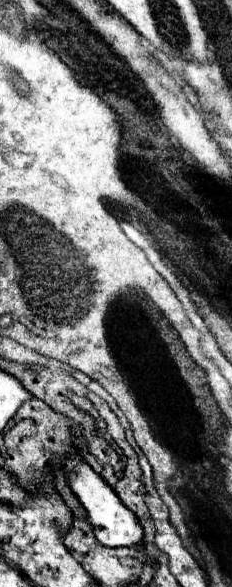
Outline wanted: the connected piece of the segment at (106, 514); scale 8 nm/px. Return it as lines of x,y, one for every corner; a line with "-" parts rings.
67,460
65,472
67,472
67,480
69,480
71,490
75,492
75,496
79,498
79,502
87,510
89,522
95,526
95,534
97,534
99,542
103,542
105,546
111,546
111,548
121,548
121,546
139,548
139,546
143,546
143,526
141,526
139,518
135,514
131,514
131,510
115,494
115,490
99,474
95,474
93,468
89,468
89,464
85,464
81,460

